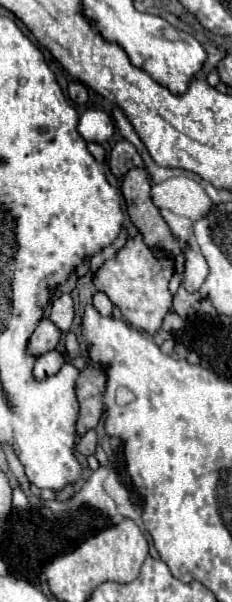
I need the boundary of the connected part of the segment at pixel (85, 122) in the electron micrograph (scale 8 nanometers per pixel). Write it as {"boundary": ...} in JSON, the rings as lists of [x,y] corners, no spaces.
{"boundary":[[[86,109],[80,115],[78,121],[78,133],[82,135],[84,141],[94,141],[94,143],[104,143],[112,137],[114,125],[112,119],[100,111],[100,109]]]}

